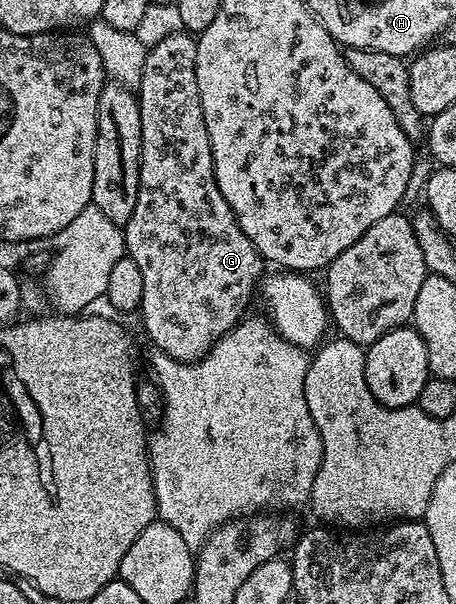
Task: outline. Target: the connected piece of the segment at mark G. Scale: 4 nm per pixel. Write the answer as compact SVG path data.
M191 32L170 34L169 37L158 42L158 46L148 49L146 66L142 70L142 78L138 85L138 99L140 113L142 114L142 146L140 147L140 189L138 202L134 202L134 214L130 222L123 225L124 246L126 255L134 262L138 262L138 270L142 270L142 302L138 309L138 316L144 319L144 328L148 331L150 339L156 343L159 351L165 352L170 358L191 364L193 360L207 354L216 344L219 336L226 335L230 329L235 328L241 320L245 319L248 303L252 296L257 295L258 285L266 272L266 261L258 254L258 250L238 226L234 210L222 198L222 190L218 190L218 182L214 178L214 158L210 150L210 134L206 134L206 118L202 114L202 98L198 94L198 74L196 73L197 37Z

